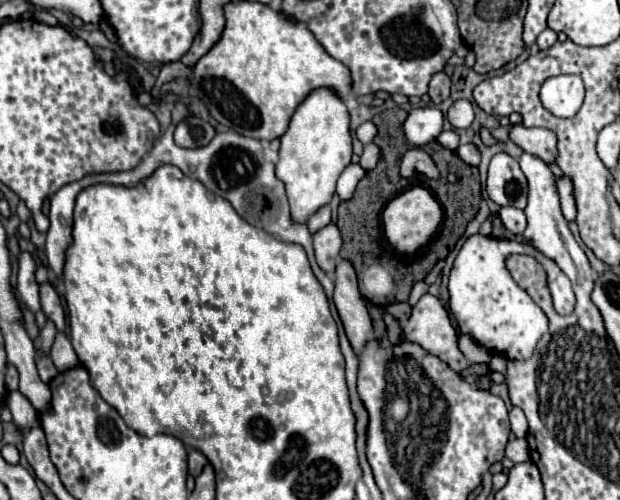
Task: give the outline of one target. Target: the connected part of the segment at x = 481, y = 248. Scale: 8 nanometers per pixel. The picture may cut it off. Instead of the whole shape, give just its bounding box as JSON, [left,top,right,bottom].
[449,234,547,360]

